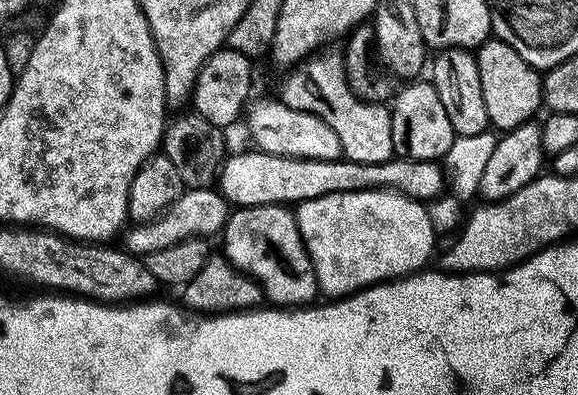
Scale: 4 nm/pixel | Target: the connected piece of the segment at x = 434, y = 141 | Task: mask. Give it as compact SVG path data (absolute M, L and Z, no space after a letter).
M405 82L391 100L394 152L401 159L440 161L445 158L457 133L450 125L450 117L446 117L446 108L442 106L442 97L438 97L436 88L431 82L420 82Z

